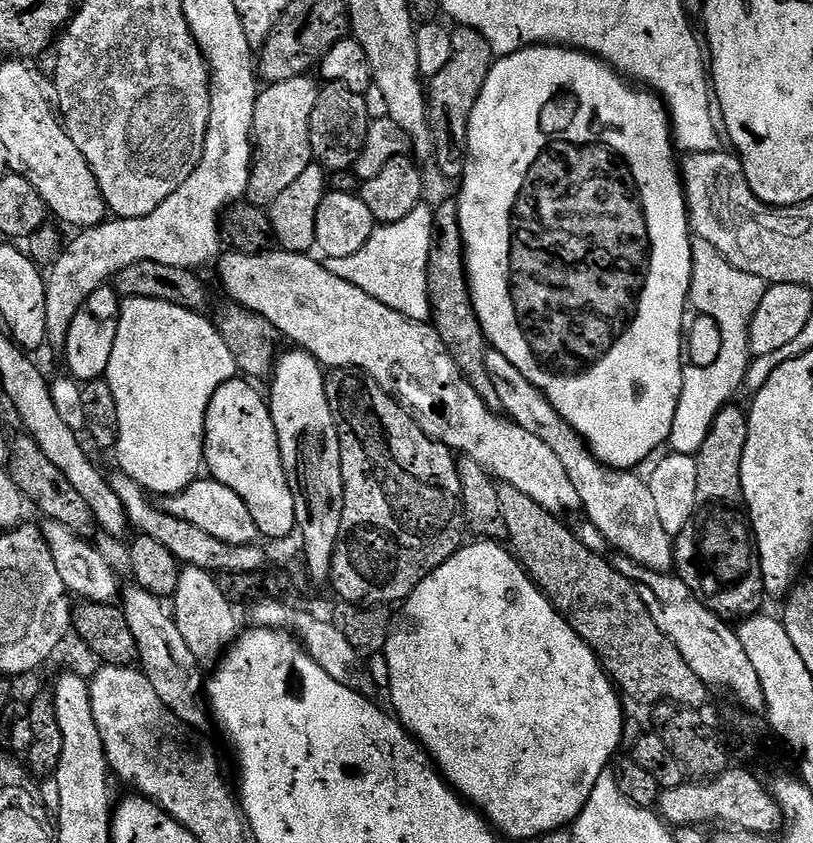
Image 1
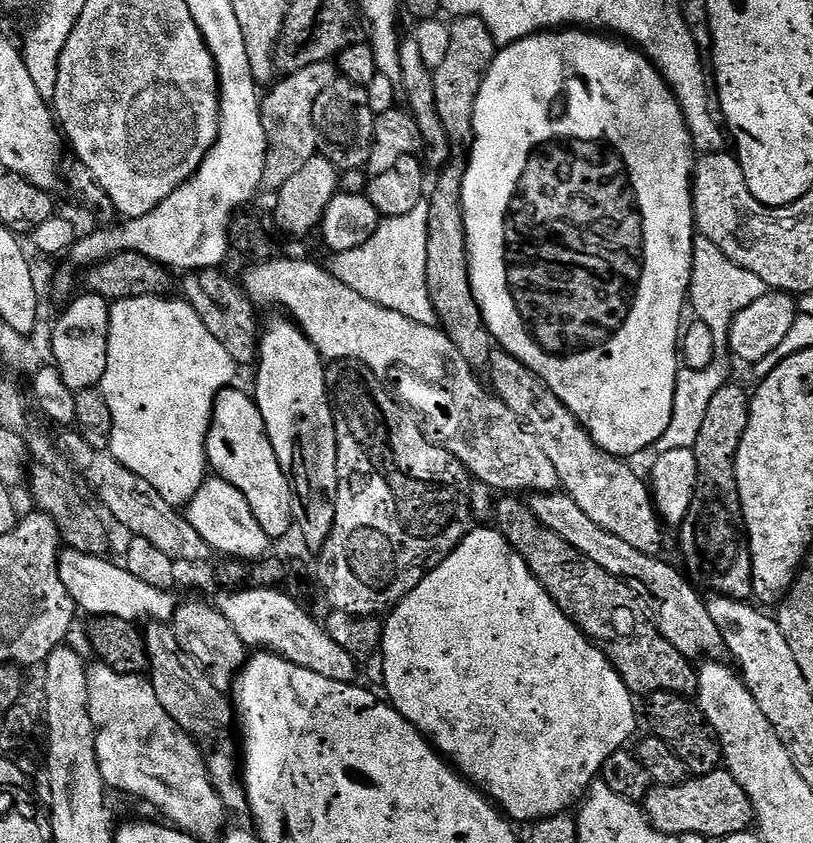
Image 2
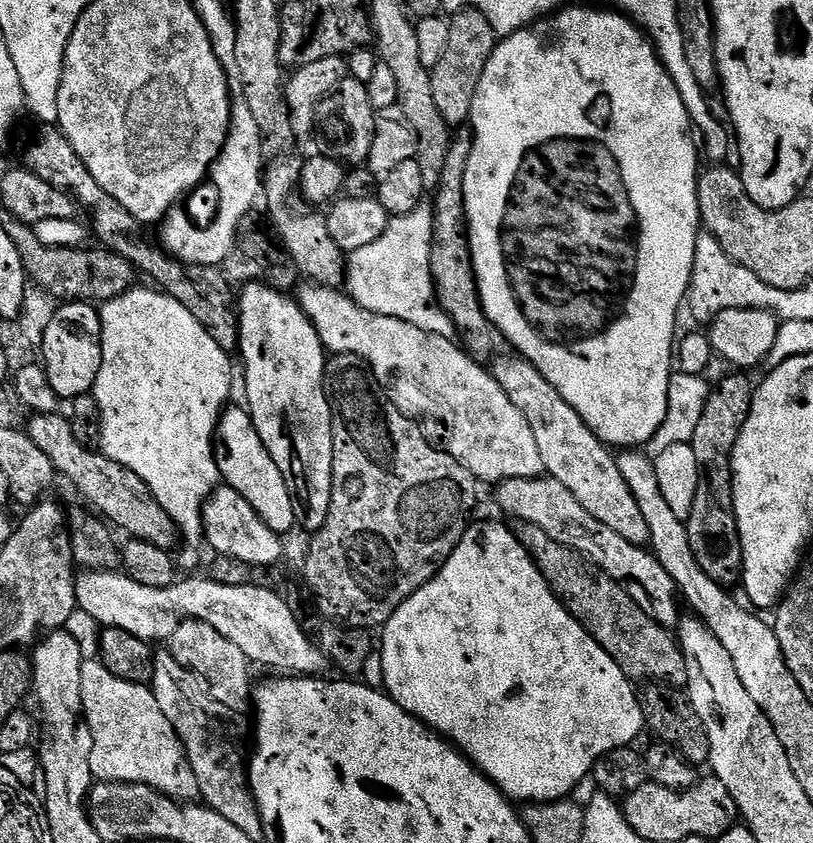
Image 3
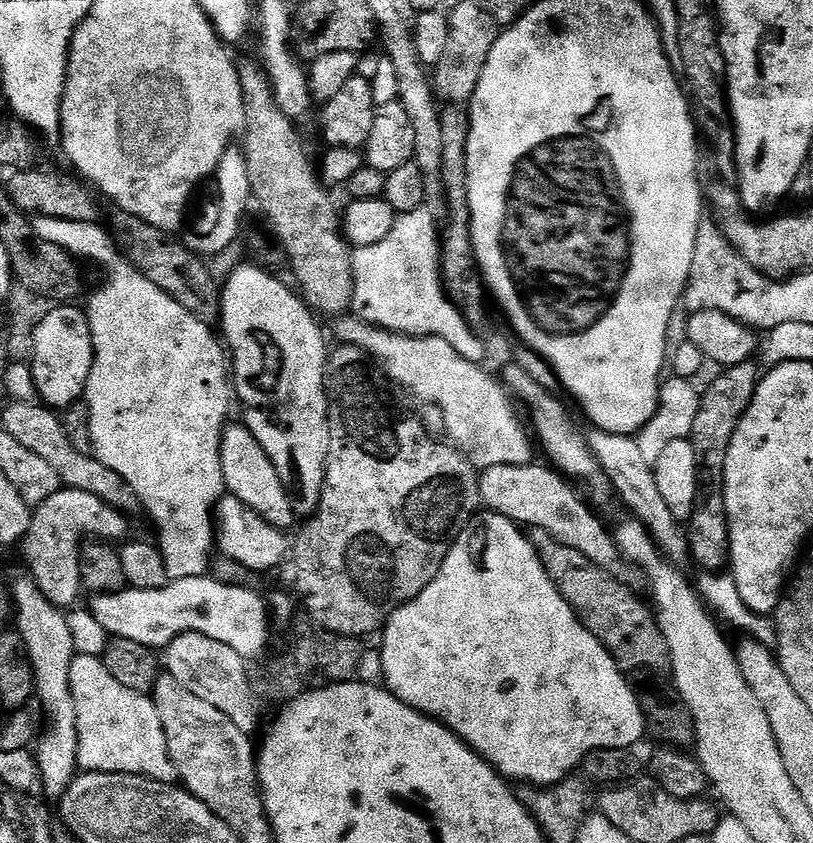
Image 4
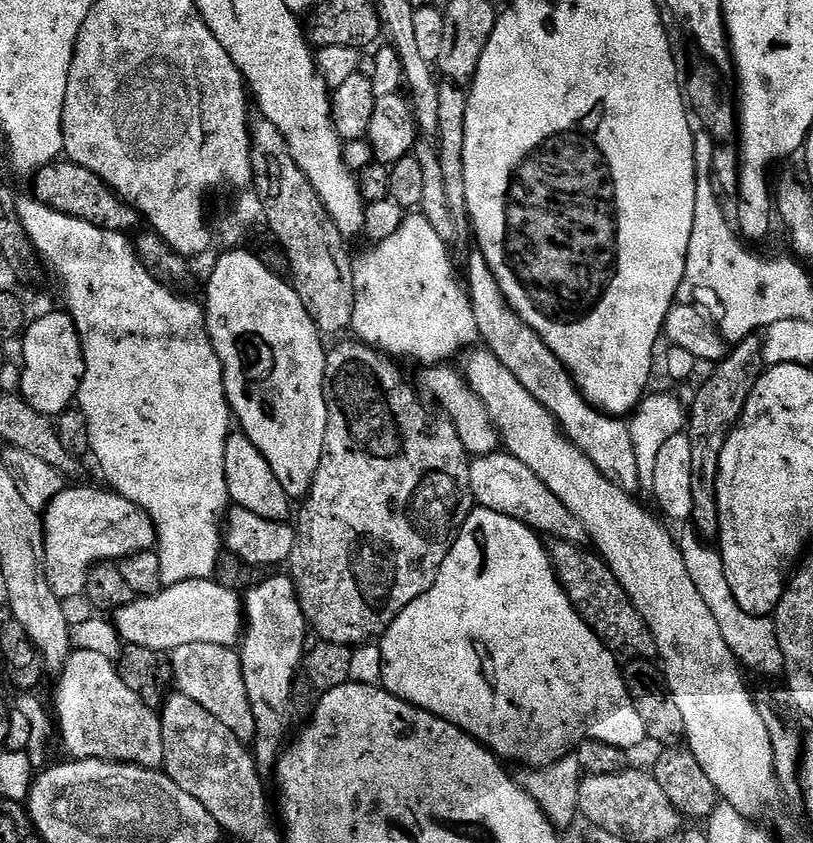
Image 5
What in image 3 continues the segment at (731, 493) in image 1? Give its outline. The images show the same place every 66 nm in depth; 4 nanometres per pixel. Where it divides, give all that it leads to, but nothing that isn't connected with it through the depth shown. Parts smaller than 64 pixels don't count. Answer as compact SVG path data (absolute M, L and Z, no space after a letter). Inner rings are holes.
M732 374L720 385L713 387L708 393L708 401L702 410L702 419L694 429L694 438L691 446L698 461L698 494L694 494L694 510L690 510L690 518L686 521L690 534L690 550L694 550L694 558L698 566L714 582L725 586L735 585L740 579L742 571L742 546L738 534L738 522L734 514L734 498L732 497L732 451L738 442L738 434L750 414L752 394L754 391L753 381L748 381L744 374Z

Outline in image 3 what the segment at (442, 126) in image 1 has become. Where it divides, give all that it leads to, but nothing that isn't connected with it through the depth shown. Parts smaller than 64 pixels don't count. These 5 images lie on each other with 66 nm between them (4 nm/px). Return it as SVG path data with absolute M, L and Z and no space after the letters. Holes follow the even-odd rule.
M464 8L448 20L450 38L446 45L446 54L442 54L442 62L430 69L434 90L434 102L438 106L442 118L450 126L464 126L471 121L472 109L475 108L474 94L478 94L478 82L482 82L482 74L486 70L486 62L494 54L498 37L494 26L482 14L473 8Z

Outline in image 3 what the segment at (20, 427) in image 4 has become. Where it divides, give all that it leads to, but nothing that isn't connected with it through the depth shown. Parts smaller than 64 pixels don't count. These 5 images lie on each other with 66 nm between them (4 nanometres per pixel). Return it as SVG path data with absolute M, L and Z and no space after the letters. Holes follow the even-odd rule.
M59 411L36 414L31 417L32 421L27 421L26 431L34 446L38 446L38 450L42 450L42 454L52 460L59 475L74 482L79 498L85 500L81 501L95 509L109 525L129 532L127 535L133 540L151 542L153 546L169 550L175 549L178 544L176 523L170 514L166 514L166 510L162 510L162 506L158 506L158 498L150 494L150 486L146 486L146 482L142 482L134 470L126 470L126 466L114 462L103 452L78 442L78 438L74 438L69 417L62 415Z

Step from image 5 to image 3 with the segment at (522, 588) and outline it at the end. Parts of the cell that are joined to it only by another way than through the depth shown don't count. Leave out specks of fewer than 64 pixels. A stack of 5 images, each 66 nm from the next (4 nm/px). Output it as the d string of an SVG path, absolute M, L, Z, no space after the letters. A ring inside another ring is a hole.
M477 522L469 523L468 529L464 531L464 536L460 539L460 545L453 550L450 558L441 566L436 577L428 584L423 584L415 594L410 598L406 598L406 602L402 602L402 606L398 606L398 610L390 617L388 623L383 625L382 632L384 632L384 648L379 649L380 657L382 658L382 674L384 675L383 691L391 696L393 702L398 706L402 706L402 710L410 713L414 719L420 720L422 723L427 724L429 728L438 736L444 737L449 744L454 748L460 749L473 764L476 769L482 773L487 780L492 781L509 800L519 802L524 800L525 805L530 804L553 804L555 800L563 800L573 795L572 791L579 786L585 779L586 781L592 775L592 768L598 762L598 758L602 758L610 750L618 750L619 748L627 748L633 743L632 739L641 731L645 731L644 712L640 705L640 698L637 689L634 687L633 681L628 679L626 674L622 674L622 670L618 666L618 662L614 662L614 658L610 658L610 654L606 654L606 650L602 650L602 646L597 640L586 631L585 628L571 616L563 604L561 604L555 594L550 590L550 586L546 582L546 578L542 578L542 574L538 570L538 566L528 557L528 552L518 542L515 531L511 527L507 528L504 524L476 524Z

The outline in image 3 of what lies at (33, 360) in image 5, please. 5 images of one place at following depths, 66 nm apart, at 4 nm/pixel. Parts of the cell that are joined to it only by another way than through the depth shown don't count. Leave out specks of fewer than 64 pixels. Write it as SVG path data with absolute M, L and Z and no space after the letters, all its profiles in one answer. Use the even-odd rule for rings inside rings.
M64 302L44 332L42 367L54 394L71 402L95 389L98 370L102 370L100 308L92 302Z

